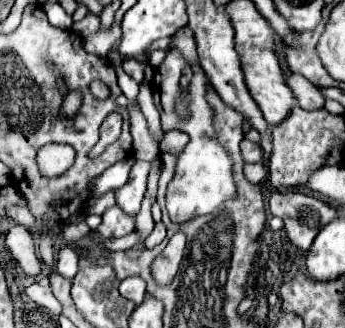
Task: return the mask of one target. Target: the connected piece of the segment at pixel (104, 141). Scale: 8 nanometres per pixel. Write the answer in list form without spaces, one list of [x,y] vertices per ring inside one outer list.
[[[111,113],[105,119],[105,123],[101,123],[101,137],[99,137],[97,145],[109,147],[111,143],[115,143],[119,139],[119,131],[121,131],[121,121],[115,121],[115,113]]]

